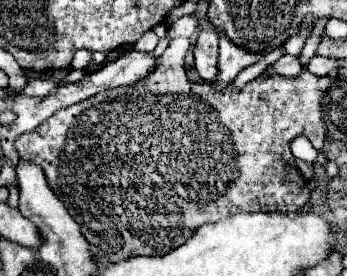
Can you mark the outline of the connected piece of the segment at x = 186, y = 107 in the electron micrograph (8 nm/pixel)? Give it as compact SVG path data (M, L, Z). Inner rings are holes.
M173 38L151 76L147 76L131 86L121 86L121 88L113 88L107 92L99 92L79 104L59 110L55 116L51 116L51 120L43 122L37 130L33 130L17 140L19 158L39 162L39 166L43 168L43 172L47 176L51 190L59 196L59 200L71 212L75 222L81 226L83 236L105 254L113 254L119 258L169 254L171 250L185 244L185 240L191 238L193 232L207 222L217 222L225 216L239 214L239 212L263 212L263 210L295 212L309 202L309 196L311 196L309 180L297 168L297 158L291 154L289 142L299 134L307 134L307 138L313 142L313 146L317 150L323 148L325 126L323 126L323 118L321 118L321 96L329 88L331 80L327 76L319 78L309 72L301 72L301 76L281 76L281 74L267 74L265 76L265 74L261 74L255 80L247 82L243 90L237 90L233 84L225 86L223 90L215 90L211 84L205 84L205 82L195 84L195 82L187 80L185 70L183 70L183 58L187 54L189 44L191 44L189 38Z

